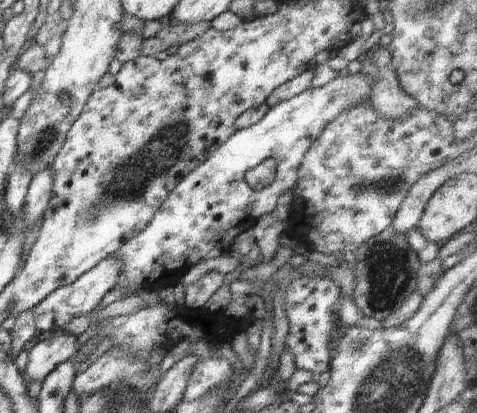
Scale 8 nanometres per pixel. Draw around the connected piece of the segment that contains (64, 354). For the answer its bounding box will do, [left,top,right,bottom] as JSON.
[23,333,79,381]

